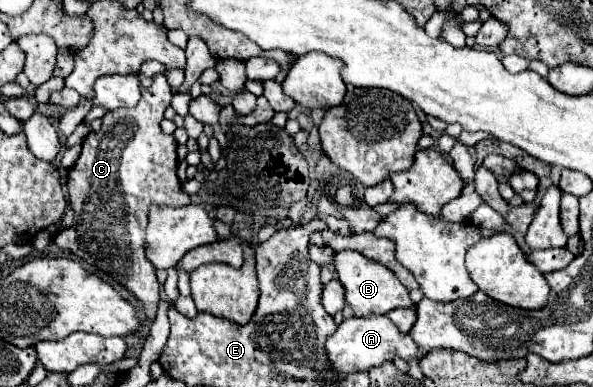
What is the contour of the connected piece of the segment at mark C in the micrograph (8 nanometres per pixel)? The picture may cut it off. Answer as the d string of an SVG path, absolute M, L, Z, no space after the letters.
M162 73L152 77L152 85L142 87L142 99L132 109L114 109L102 117L100 131L92 131L84 143L78 161L68 173L68 201L76 211L76 223L70 229L62 229L56 233L54 243L60 249L72 251L82 261L94 265L96 269L112 275L118 283L122 283L128 291L132 291L146 307L146 315L150 319L156 317L156 307L160 301L160 283L156 281L154 267L144 255L144 229L148 223L150 207L184 207L190 203L190 197L182 191L180 179L176 175L176 139L166 135L160 129L160 121L164 119L164 111L170 105L172 89Z

